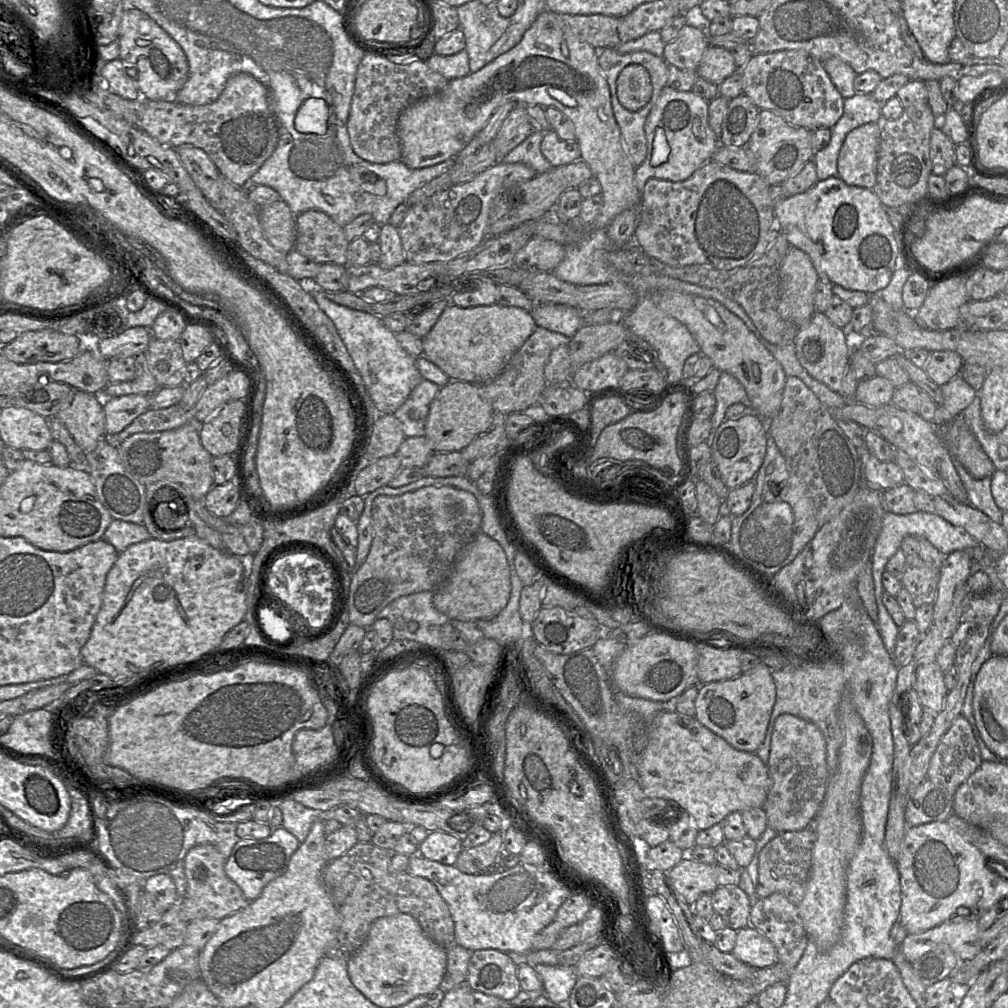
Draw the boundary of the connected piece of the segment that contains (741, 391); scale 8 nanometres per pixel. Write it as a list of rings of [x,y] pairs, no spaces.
[[[721,372],[713,393],[716,398],[716,408],[711,416],[712,437],[726,419],[726,411],[732,404],[743,403],[747,408],[752,408],[752,403],[744,386],[727,372]]]

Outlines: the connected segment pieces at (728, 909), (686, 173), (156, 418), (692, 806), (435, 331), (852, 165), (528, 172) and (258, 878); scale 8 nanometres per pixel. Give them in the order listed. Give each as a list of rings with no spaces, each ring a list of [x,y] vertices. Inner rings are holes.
[[[737,885],[719,886],[711,895],[713,910],[722,917],[726,927],[737,931],[749,925],[749,915],[753,901],[741,888]]]
[[[670,86],[662,89],[656,103],[650,110],[644,131],[647,140],[647,154],[641,165],[636,167],[634,174],[635,184],[640,192],[651,178],[671,182],[681,182],[688,179],[697,169],[707,162],[720,145],[719,137],[715,135],[708,123],[709,101],[695,94],[693,91],[677,91]],[[657,129],[662,129],[670,146],[670,154],[666,162],[653,168],[650,159],[653,150],[653,141]]]
[[[179,404],[164,409],[149,409],[116,436],[110,436],[110,442],[120,444],[135,433],[172,430],[189,422],[194,422],[192,411],[187,411]]]
[[[662,711],[654,717],[646,745],[638,758],[638,783],[646,797],[676,802],[692,816],[692,823],[698,830],[705,830],[722,823],[732,812],[763,808],[769,790],[769,773],[767,765],[756,753],[733,748],[695,717],[684,716],[676,711]]]
[[[497,303],[469,308],[449,305],[444,309],[430,332],[422,338],[423,355],[437,365],[451,381],[487,384],[503,371],[509,360],[536,327],[530,312],[519,307],[503,306]]]
[[[877,122],[851,130],[837,160],[838,177],[850,186],[873,189],[877,175],[880,131]]]
[[[498,162],[474,179],[452,185],[411,206],[398,226],[406,261],[413,264],[448,262],[477,247],[488,238],[490,210],[499,191],[509,184],[527,181],[536,175],[536,172],[525,164]]]
[[[283,827],[273,829],[272,833],[263,839],[239,839],[226,860],[225,873],[251,902],[260,896],[268,883],[285,873],[291,856],[299,846],[298,839]]]

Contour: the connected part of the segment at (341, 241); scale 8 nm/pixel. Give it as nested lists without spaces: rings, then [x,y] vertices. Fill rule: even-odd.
[[[309,210],[295,216],[295,242],[294,249],[313,262],[348,265],[346,254],[349,241],[346,239],[344,227],[338,225],[321,211]]]

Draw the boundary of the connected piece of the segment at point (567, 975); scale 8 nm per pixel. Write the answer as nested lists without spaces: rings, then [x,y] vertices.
[[[536,965],[534,968],[543,982],[546,997],[556,1006],[564,1006],[578,979],[574,967]]]

